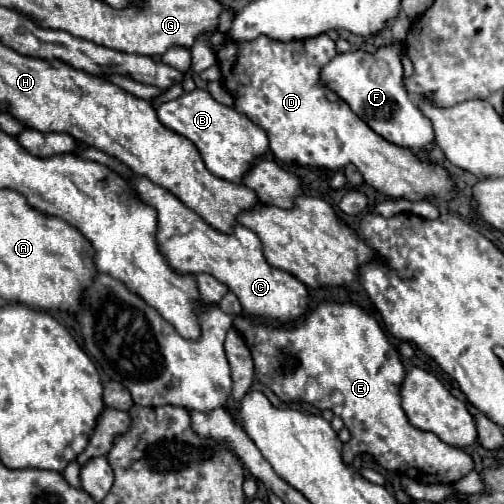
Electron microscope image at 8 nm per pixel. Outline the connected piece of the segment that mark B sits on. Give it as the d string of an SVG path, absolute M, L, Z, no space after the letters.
M195 88L193 92L183 94L177 100L161 104L157 116L169 130L189 138L197 146L201 156L205 152L205 166L209 168L209 172L223 180L241 184L251 166L259 158L269 154L269 138L265 130L255 126L255 122L251 122L245 114L239 114L237 110L213 100L207 90Z

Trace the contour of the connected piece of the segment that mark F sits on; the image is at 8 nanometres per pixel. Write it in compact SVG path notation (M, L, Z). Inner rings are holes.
M399 44L381 46L375 54L367 54L363 50L337 54L329 64L323 66L319 80L341 100L345 100L349 108L385 140L411 150L429 150L433 146L433 126L417 108L417 104L409 98L403 86Z

